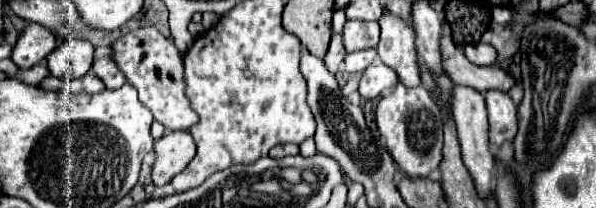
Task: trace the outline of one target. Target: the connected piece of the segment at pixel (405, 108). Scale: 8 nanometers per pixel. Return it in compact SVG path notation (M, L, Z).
M397 85L395 91L377 105L377 127L393 161L407 177L427 177L431 171L439 169L443 157L443 115L425 87L407 89Z

